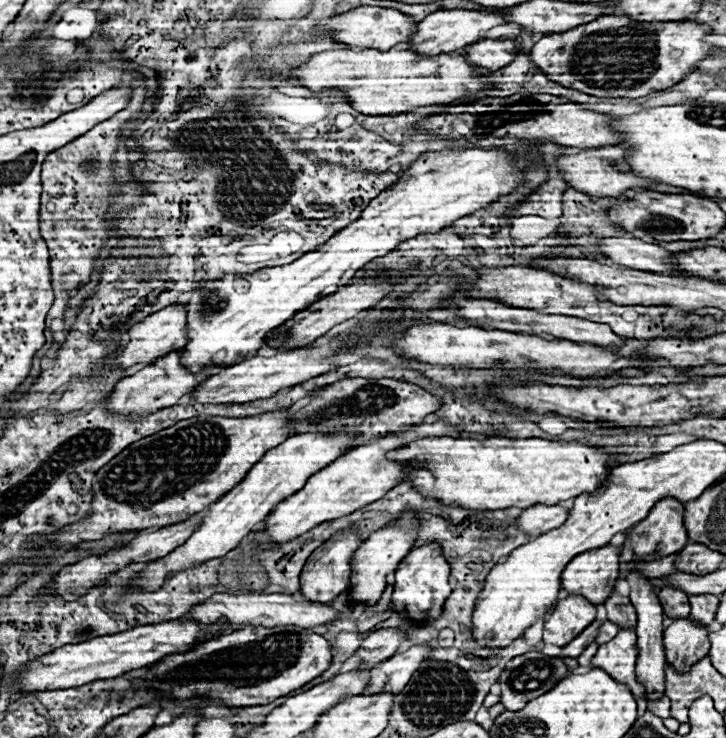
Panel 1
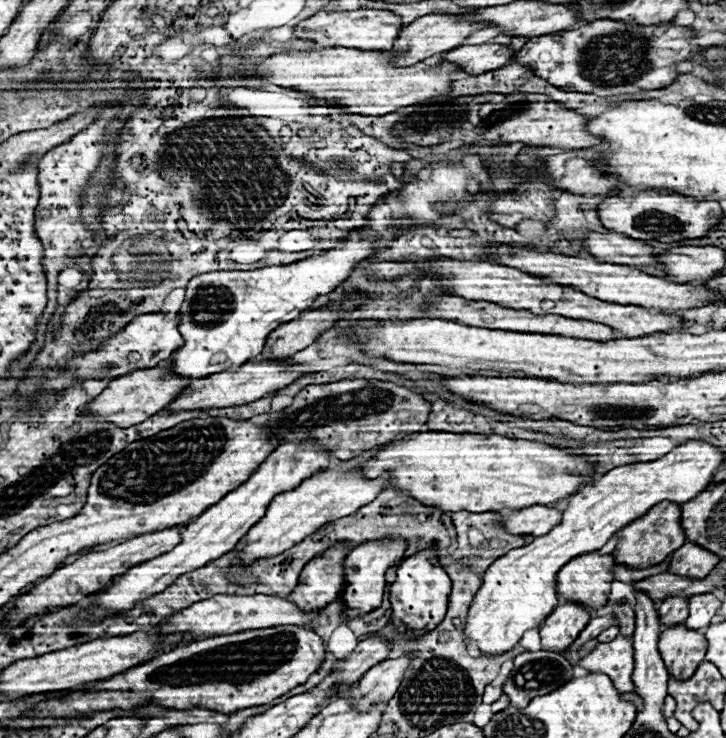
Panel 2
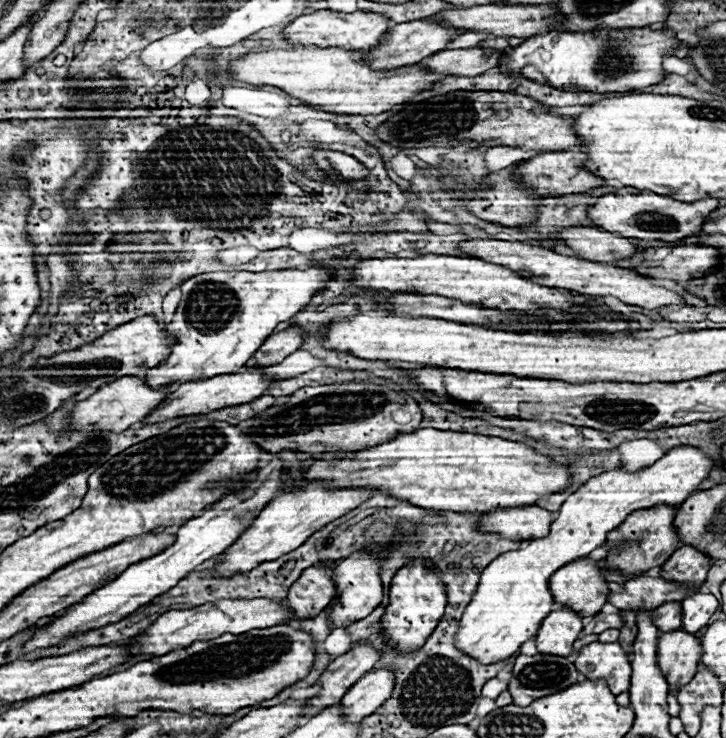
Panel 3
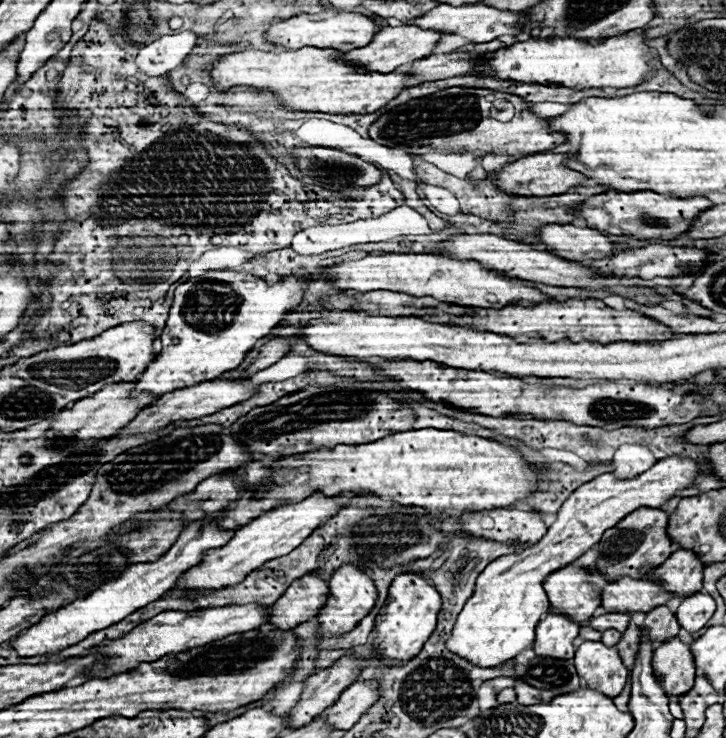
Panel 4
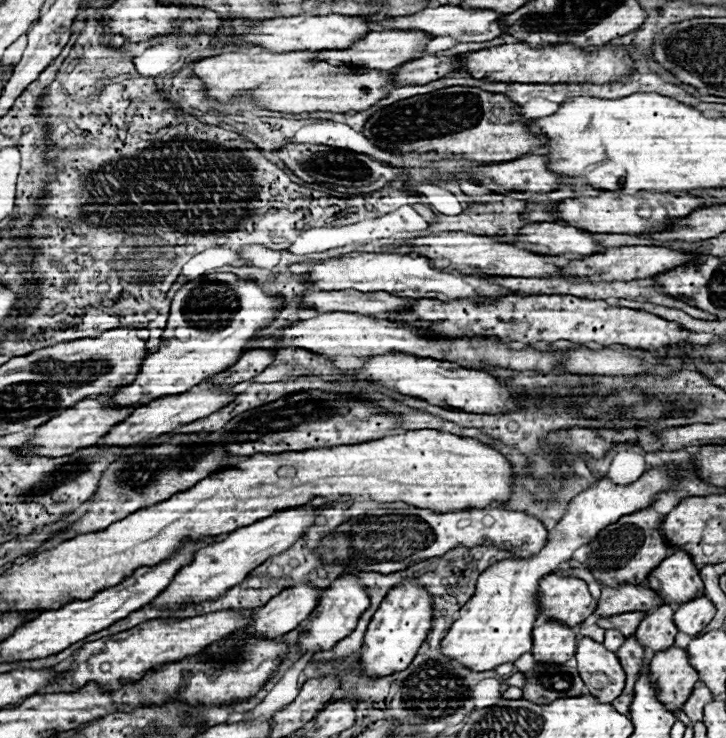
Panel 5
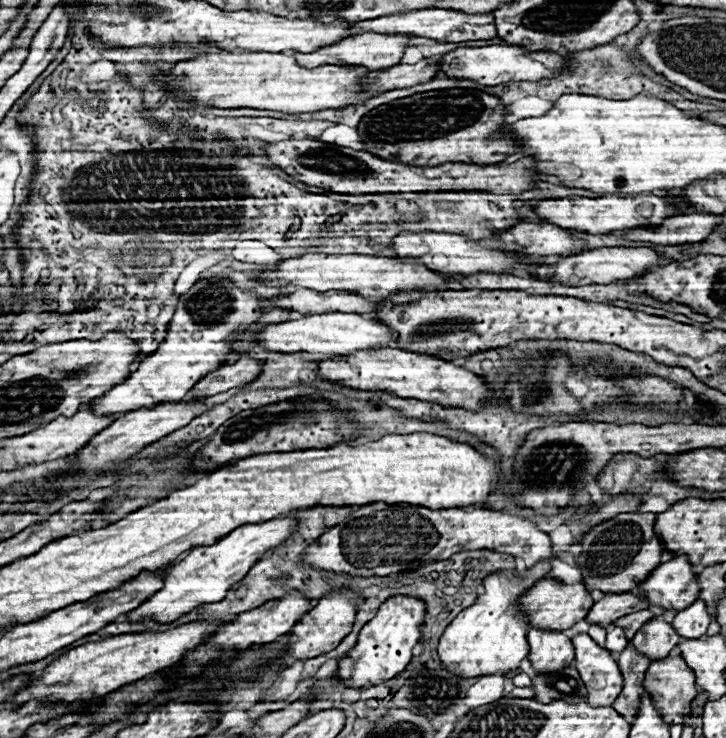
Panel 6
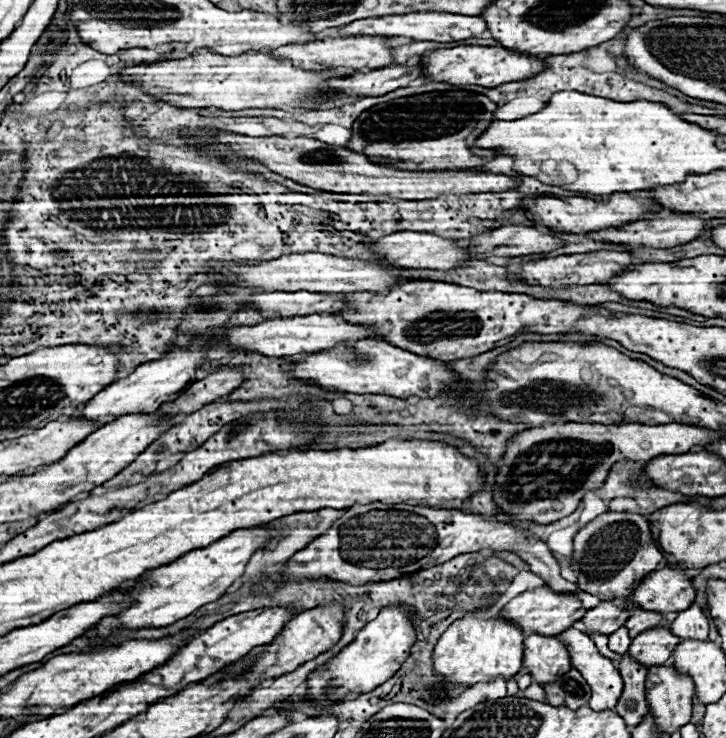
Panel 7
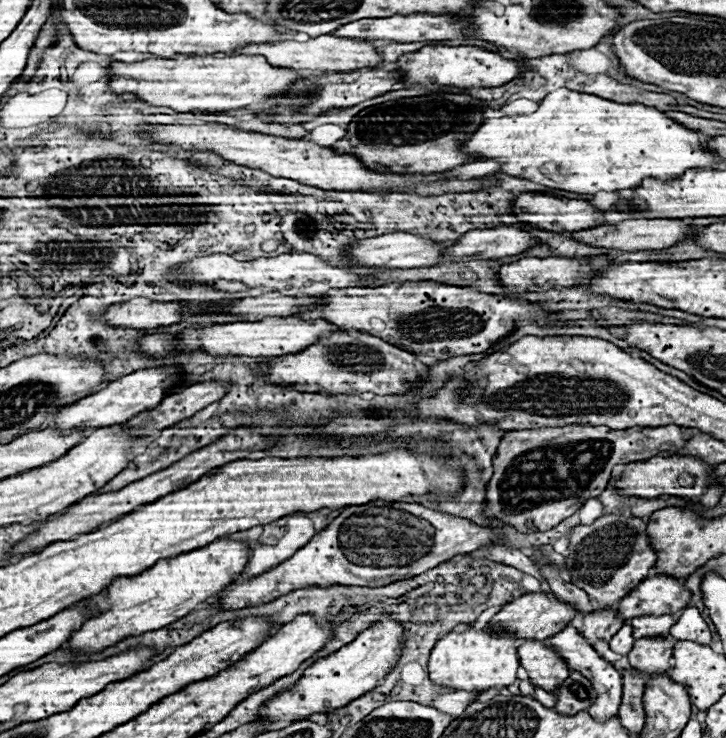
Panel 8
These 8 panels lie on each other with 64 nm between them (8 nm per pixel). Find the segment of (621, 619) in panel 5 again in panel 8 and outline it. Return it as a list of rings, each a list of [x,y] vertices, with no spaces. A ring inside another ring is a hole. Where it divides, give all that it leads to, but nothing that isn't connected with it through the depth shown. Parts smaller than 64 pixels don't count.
[[[646,614],[646,616],[638,616],[638,618],[628,620],[628,624],[632,626],[632,636],[634,636],[634,638],[666,636],[668,630],[670,630],[670,626],[672,626],[674,622],[676,622],[676,620],[674,620],[670,614],[662,614],[662,616]]]

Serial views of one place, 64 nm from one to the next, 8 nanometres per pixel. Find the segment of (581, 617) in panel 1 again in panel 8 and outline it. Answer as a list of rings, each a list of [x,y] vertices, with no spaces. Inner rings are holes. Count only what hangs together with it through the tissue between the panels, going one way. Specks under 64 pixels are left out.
[[[526,640],[518,648],[518,656],[522,668],[528,670],[532,684],[544,688],[546,692],[554,692],[570,674],[562,656],[542,640]]]

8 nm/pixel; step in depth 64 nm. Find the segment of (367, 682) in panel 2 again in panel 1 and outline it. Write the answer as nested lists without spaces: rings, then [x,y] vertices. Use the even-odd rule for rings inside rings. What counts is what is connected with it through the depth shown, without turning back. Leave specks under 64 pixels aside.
[[[418,644],[408,648],[402,654],[396,654],[388,660],[384,660],[382,664],[378,664],[378,668],[372,670],[372,680],[368,684],[368,688],[364,690],[364,694],[380,694],[380,692],[402,692],[402,688],[406,686],[406,682],[412,678],[414,670],[418,670],[418,666],[430,656],[432,648]]]

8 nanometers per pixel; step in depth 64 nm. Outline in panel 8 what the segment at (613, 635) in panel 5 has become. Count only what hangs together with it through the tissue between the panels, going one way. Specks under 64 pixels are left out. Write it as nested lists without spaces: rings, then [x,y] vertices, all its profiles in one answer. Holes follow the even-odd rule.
[[[624,624],[612,638],[610,638],[610,648],[618,654],[628,654],[630,652],[630,646],[634,644],[634,638],[632,638],[632,628],[628,624]]]

